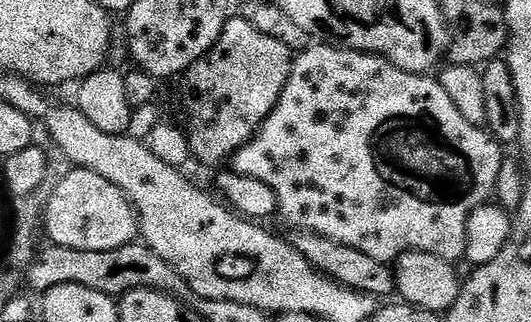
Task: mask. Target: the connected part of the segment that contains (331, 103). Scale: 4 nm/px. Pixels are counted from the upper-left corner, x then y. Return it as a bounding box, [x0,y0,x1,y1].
[230,42,506,264]

